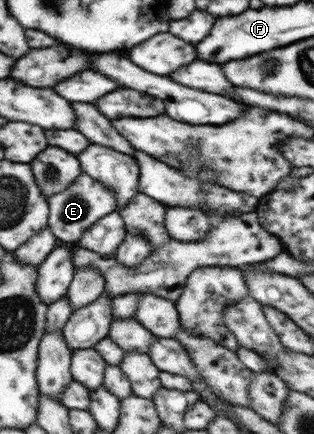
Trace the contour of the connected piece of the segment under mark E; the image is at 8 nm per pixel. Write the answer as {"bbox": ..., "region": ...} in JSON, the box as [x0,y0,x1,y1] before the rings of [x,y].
{"bbox":[47,173,117,246],"region":[[[87,173],[80,174],[63,192],[51,195],[49,203],[50,221],[47,223],[48,228],[57,239],[60,239],[64,244],[73,246],[96,223],[97,219],[117,211],[117,195]]]}

